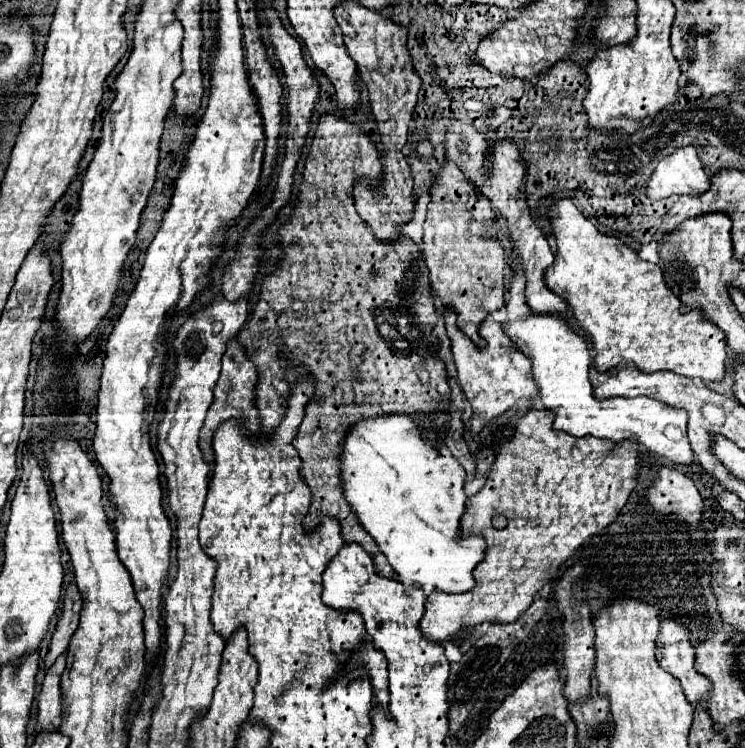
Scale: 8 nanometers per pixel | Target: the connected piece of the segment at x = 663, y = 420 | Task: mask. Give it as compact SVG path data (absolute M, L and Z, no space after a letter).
M512 273L506 303L508 321L504 323L504 331L516 349L526 353L532 361L532 375L538 383L544 407L556 415L554 427L574 437L592 435L610 441L636 439L650 455L660 455L674 463L692 463L694 453L686 435L688 413L684 409L672 409L666 403L660 405L660 401L650 397L612 397L604 401L596 399L588 381L588 365L592 359L590 347L570 329L566 321L562 321L562 317L530 315L524 301L524 285L526 277L522 273Z

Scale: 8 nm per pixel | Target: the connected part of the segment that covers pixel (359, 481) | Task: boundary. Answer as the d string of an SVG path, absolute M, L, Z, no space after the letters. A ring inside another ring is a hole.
M394 413L360 421L342 443L340 463L346 501L402 581L420 585L426 593L466 593L476 585L472 571L486 555L486 541L482 535L464 537L460 531L460 519L468 499L464 493L466 473L448 451L444 457L426 445L414 423L414 415Z

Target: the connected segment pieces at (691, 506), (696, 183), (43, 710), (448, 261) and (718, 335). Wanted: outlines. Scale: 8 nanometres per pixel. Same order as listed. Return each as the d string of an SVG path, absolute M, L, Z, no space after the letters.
M662 467L648 489L650 509L684 509L684 521L700 521L702 497L696 485L682 473Z
M692 145L676 149L672 155L662 157L656 165L646 195L650 199L666 199L672 195L692 195L698 197L710 187L710 179Z
M66 653L60 655L54 665L46 671L42 691L38 695L38 723L42 731L54 731L62 719L62 697L60 697L60 677L66 669Z
M444 161L434 175L430 187L432 201L424 221L424 247L422 257L430 271L430 285L444 307L456 311L458 329L470 337L478 347L486 341L478 335L478 325L504 305L504 267L508 263L504 247L496 237L486 239L490 223L496 219L496 211L490 207L478 189L464 177L464 173L450 161Z
M562 199L548 209L548 217L552 219L552 235L556 237L556 261L544 271L544 281L550 291L564 299L570 305L576 323L592 335L594 347L594 363L600 373L616 367L620 361L634 361L640 371L672 371L690 379L702 381L722 381L726 373L726 339L724 333L706 317L702 311L680 313L678 297L666 287L662 269L654 263L642 261L636 251L632 251L626 243L616 237L600 233L592 221L588 221L582 211L570 201Z

